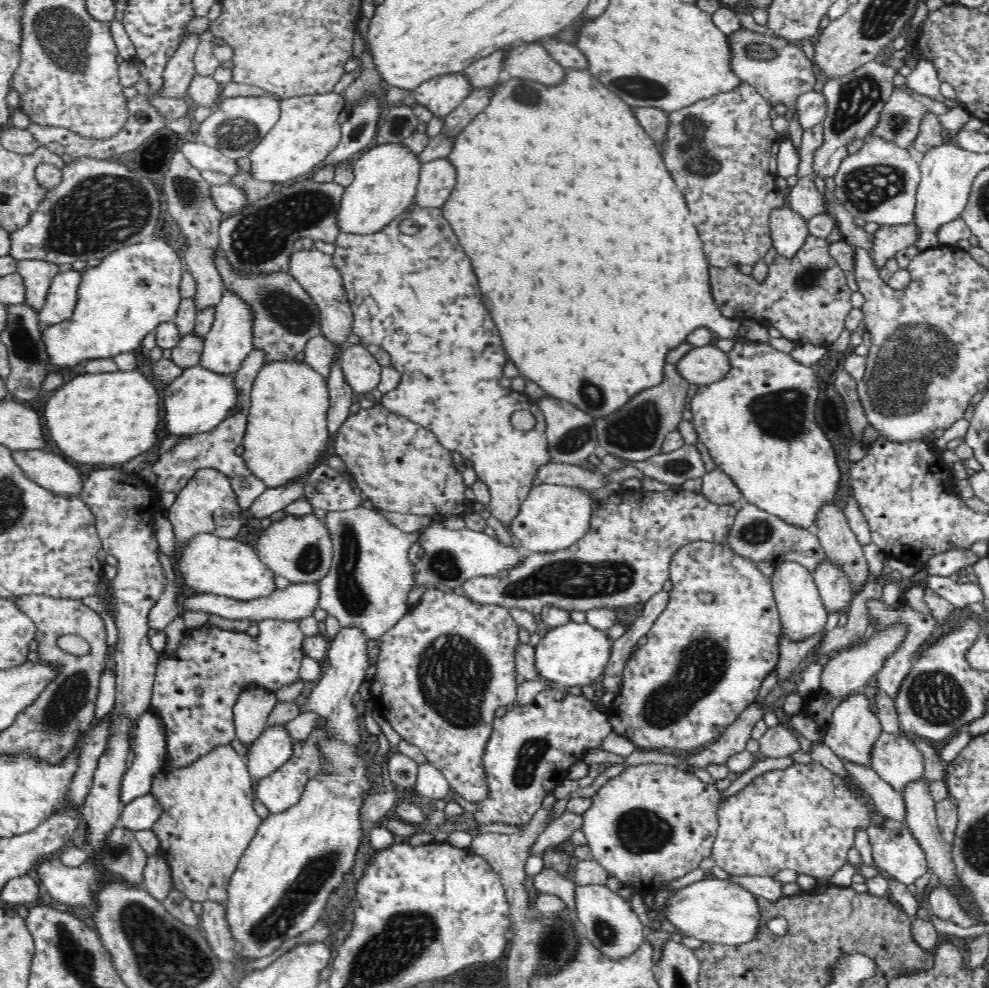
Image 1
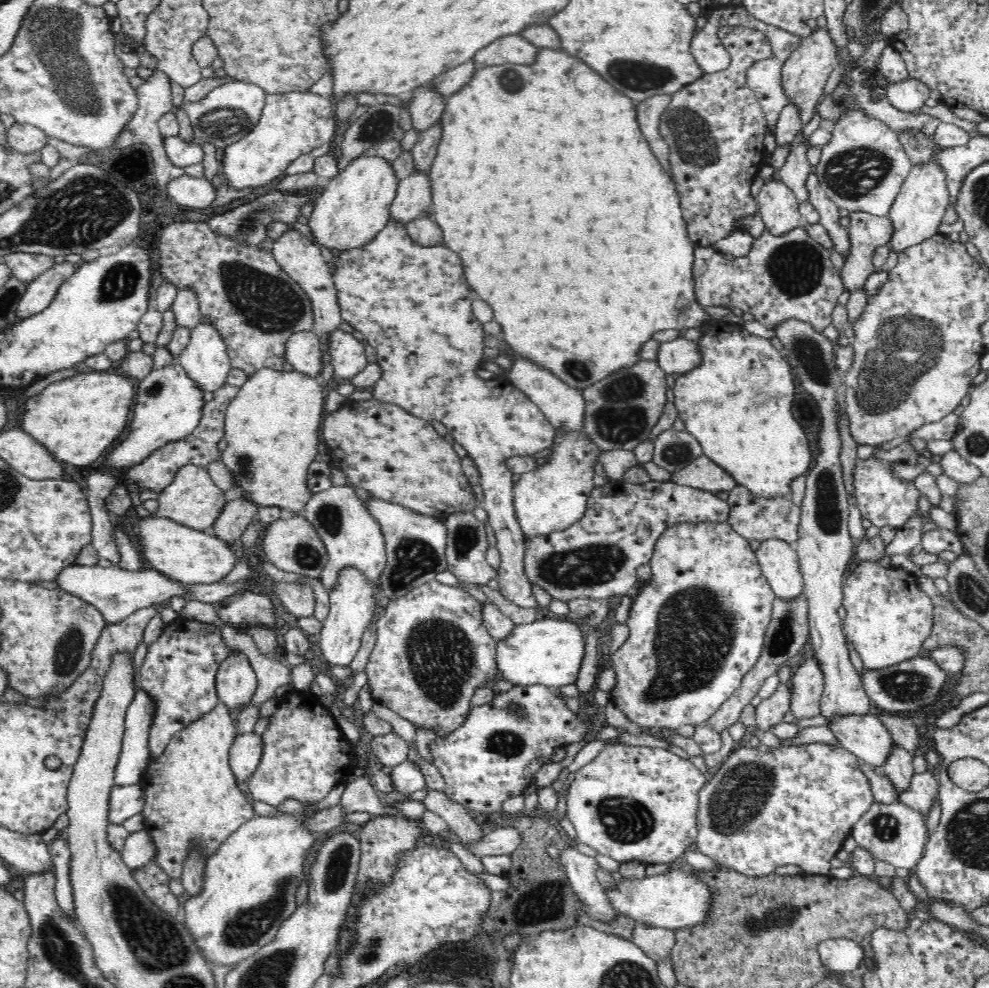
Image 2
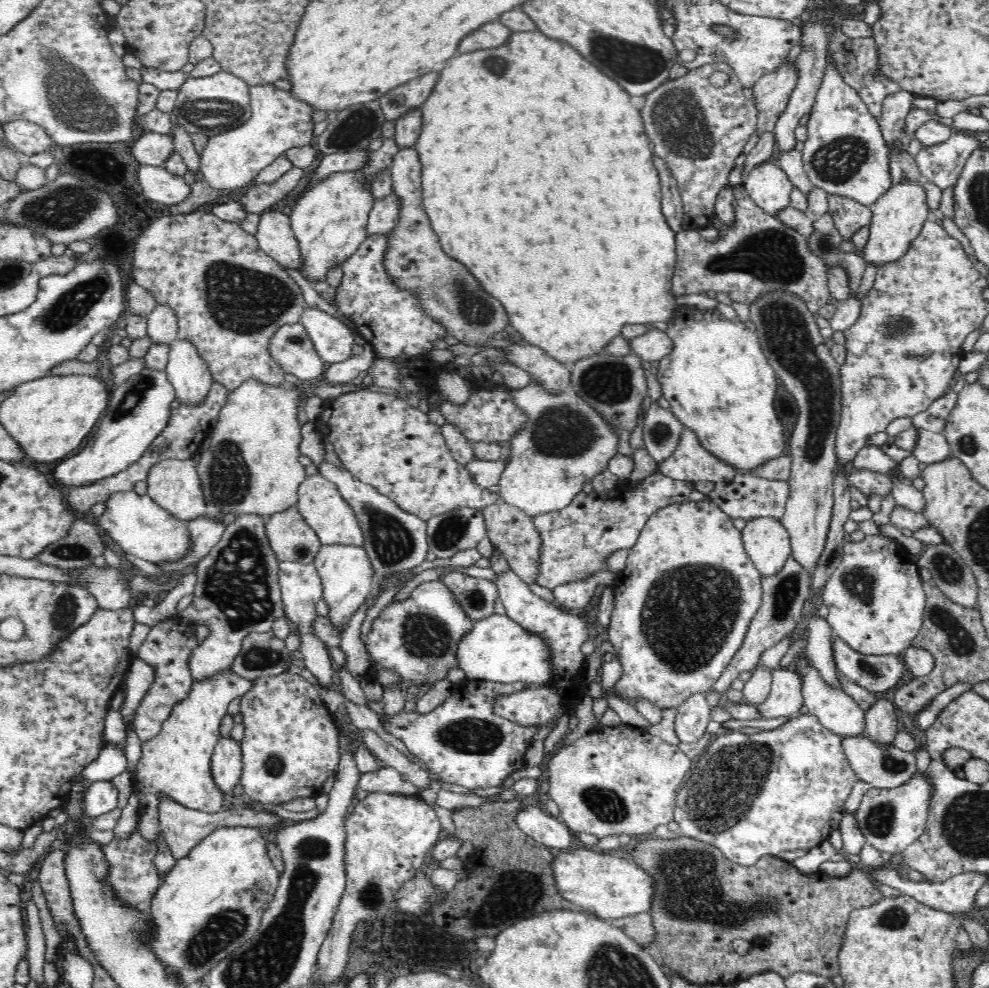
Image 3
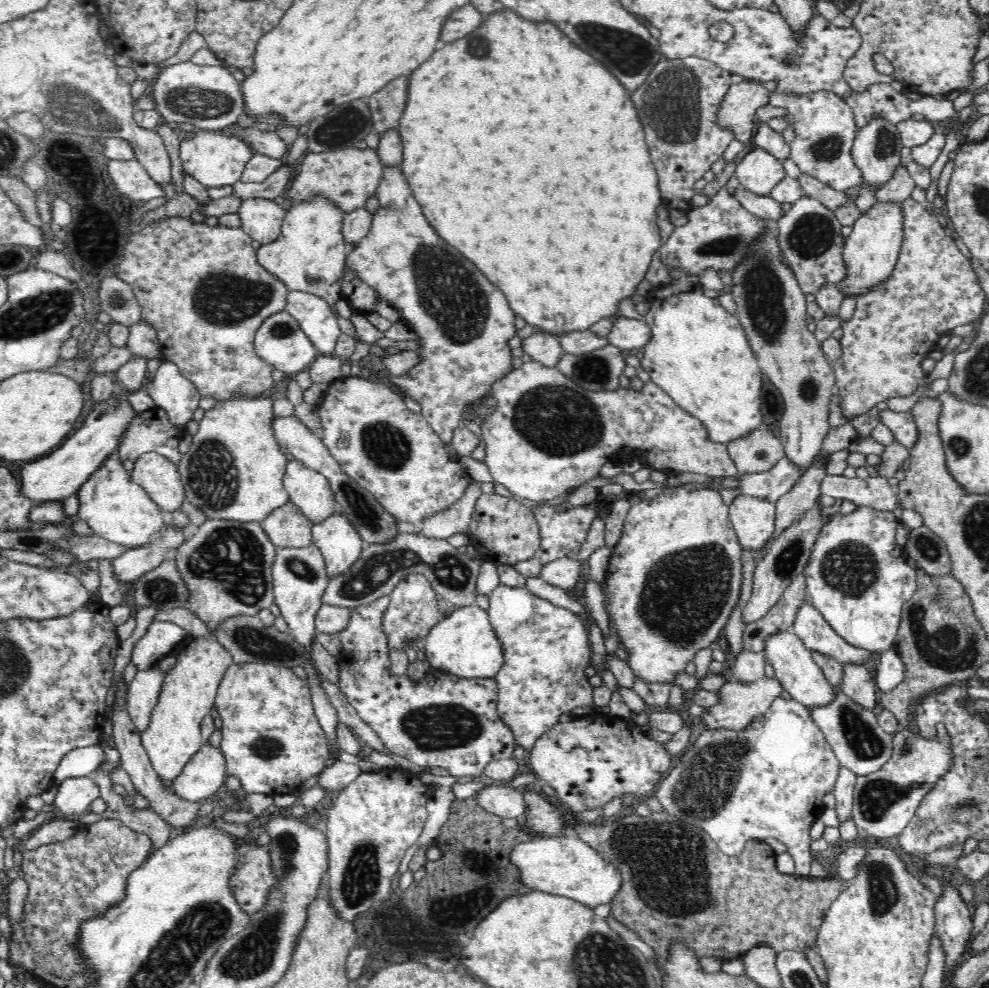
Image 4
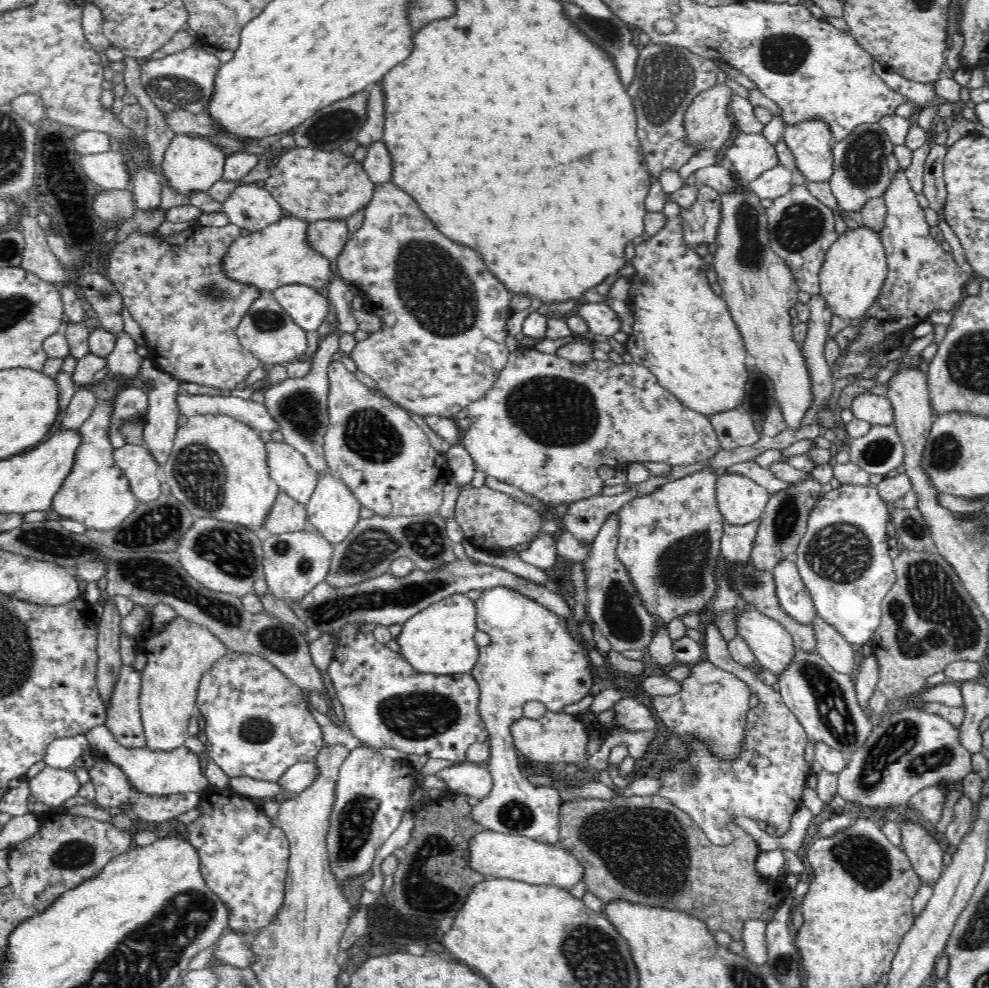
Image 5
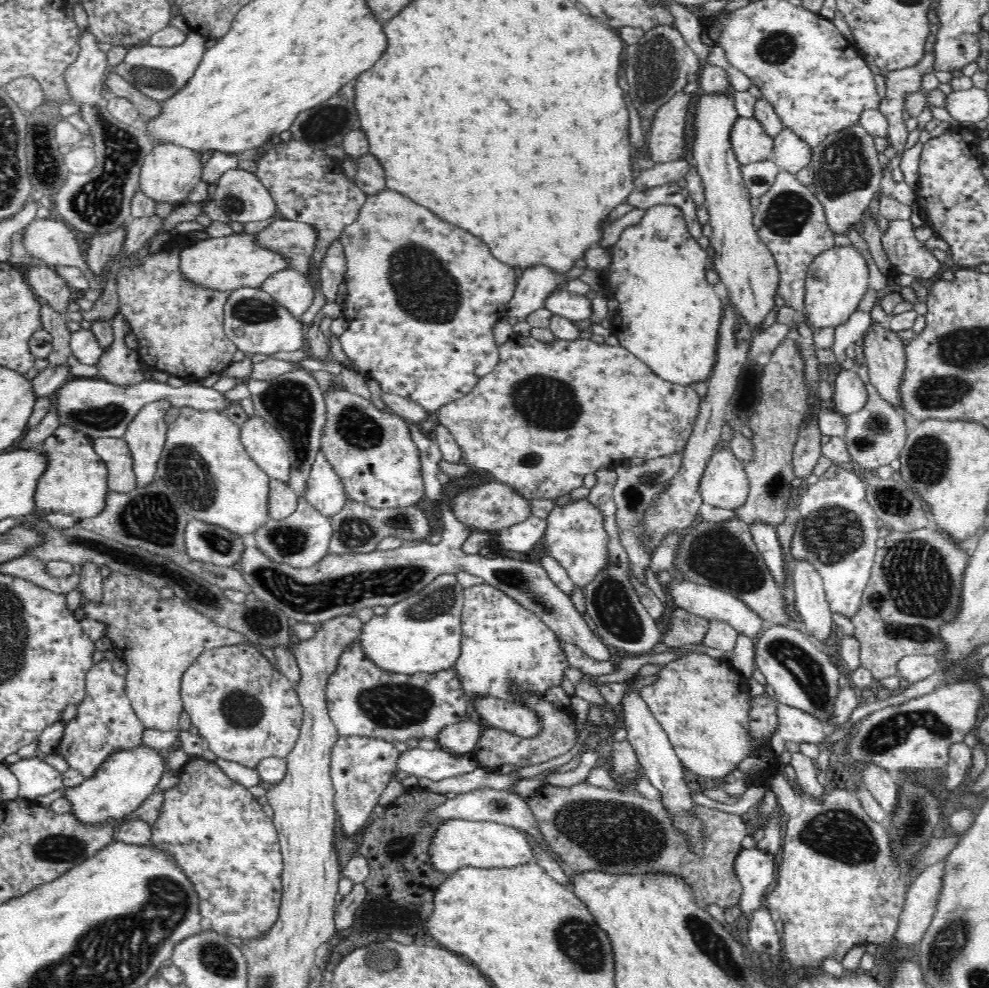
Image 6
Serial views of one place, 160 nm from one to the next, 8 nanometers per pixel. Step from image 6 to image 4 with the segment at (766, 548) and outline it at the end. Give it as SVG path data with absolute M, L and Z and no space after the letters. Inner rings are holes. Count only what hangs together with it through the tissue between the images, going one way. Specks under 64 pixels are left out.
M804 605L799 611L792 632L809 648L821 656L830 656L844 665L864 665L874 671L877 655L848 644L820 614L814 605Z

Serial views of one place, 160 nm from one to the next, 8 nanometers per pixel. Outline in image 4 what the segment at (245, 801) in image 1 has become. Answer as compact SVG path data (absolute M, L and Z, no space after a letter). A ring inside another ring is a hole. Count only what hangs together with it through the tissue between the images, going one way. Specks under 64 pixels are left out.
M210 636L184 640L172 656L177 661L168 670L151 721L141 733L141 743L150 757L153 769L168 786L175 783L187 762L204 746L206 741L200 733L202 720L205 716L211 716L219 682L228 666L233 665L231 654Z

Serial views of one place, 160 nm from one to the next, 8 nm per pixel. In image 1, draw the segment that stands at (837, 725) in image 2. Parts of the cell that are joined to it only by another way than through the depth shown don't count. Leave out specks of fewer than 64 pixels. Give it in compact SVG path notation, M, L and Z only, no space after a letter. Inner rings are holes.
M882 731L871 752L871 766L884 782L903 792L916 781L925 780L925 758L907 736Z

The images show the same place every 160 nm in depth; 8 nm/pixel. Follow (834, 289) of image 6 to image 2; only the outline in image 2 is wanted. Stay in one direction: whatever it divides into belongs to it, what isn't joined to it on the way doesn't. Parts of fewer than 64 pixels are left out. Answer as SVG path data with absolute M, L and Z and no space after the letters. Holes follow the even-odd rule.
M930 160L913 166L908 178L904 179L901 189L889 210L893 234L888 242L890 250L902 253L908 247L924 242L928 237L938 234L947 208L954 206L946 184L946 171L941 164Z

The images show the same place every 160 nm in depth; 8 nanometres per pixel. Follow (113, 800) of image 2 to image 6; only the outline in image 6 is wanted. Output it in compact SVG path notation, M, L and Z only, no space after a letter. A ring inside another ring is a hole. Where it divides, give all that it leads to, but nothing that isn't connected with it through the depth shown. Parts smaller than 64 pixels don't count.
M40 755L20 758L14 762L2 762L18 779L18 795L35 801L38 796L48 795L64 785L57 769L46 763Z

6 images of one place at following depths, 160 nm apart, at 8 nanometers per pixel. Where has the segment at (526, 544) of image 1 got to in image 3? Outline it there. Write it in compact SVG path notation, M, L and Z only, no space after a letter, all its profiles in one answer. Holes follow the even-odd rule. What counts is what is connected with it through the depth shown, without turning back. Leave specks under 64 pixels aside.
M498 372L492 375L491 382L497 388L509 390L516 406L522 408L530 416L526 430L510 442L510 452L508 452L510 462L497 483L500 486L499 498L507 505L522 510L532 520L536 516L552 514L552 512L560 512L568 508L567 506L576 498L576 495L582 493L584 484L606 469L611 458L617 456L619 438L612 431L612 426L608 425L595 408L589 406L572 390L568 394L548 394L540 383L535 382L522 390L513 390L504 385Z

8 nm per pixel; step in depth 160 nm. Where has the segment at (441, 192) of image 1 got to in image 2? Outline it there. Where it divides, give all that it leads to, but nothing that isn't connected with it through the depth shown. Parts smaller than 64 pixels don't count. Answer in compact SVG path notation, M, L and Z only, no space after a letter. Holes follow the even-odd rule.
M430 171L410 174L397 184L395 199L391 202L389 220L410 222L422 216L433 203Z

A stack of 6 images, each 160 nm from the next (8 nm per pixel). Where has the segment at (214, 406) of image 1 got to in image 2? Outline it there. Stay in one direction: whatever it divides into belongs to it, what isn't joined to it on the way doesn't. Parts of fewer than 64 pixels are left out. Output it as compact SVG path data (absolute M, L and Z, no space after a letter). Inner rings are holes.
M179 363L154 370L146 380L140 380L136 390L136 404L132 409L132 420L127 426L128 432L118 446L112 447L102 464L108 464L110 468L138 464L168 442L194 434L194 429L204 420L204 408L210 397L210 394L198 387L198 383L192 382Z

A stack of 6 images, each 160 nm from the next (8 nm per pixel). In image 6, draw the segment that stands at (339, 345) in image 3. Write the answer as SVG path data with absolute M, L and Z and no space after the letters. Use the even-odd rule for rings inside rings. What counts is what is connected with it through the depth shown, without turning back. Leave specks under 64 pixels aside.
M292 267L274 271L260 287L298 319L314 302L312 284L301 271Z

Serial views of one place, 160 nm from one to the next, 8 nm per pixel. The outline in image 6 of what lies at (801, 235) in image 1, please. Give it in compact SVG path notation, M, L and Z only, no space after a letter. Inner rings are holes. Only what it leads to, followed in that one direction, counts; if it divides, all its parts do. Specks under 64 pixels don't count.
M739 115L733 122L729 139L731 140L731 147L734 149L735 157L739 163L772 159L772 135L766 132L766 129L764 129L762 123L756 117Z

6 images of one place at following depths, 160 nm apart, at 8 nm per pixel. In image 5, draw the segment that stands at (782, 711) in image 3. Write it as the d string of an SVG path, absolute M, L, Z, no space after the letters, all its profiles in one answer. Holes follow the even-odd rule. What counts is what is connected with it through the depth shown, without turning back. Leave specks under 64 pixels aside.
M706 658L702 664L692 668L692 676L682 682L683 689L674 696L650 696L650 706L662 724L678 736L694 736L711 744L717 756L736 758L742 750L742 742L747 727L750 699L754 695L751 688L734 673L726 672Z

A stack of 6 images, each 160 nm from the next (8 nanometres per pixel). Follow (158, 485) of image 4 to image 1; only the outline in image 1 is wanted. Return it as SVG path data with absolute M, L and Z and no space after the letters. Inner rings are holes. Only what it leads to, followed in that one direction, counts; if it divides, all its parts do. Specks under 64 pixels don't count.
M200 469L195 472L195 475L185 484L184 488L178 493L174 506L167 510L168 520L172 523L172 528L176 540L180 545L183 545L192 535L197 534L215 534L220 538L234 539L243 527L241 516L244 512L238 504L238 497L232 489L230 483L231 477L222 474L222 472L214 469Z

